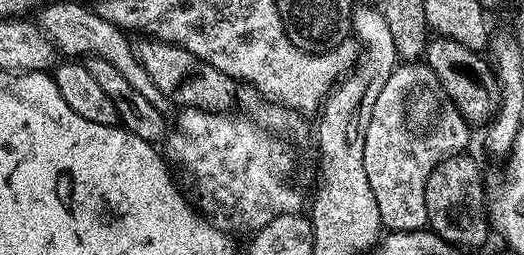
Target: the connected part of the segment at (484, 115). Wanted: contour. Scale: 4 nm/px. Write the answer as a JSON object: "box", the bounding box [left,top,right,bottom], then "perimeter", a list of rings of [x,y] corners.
{"box":[424,36,498,124],"perimeter":[[[434,36],[427,41],[426,53],[424,55],[425,65],[432,68],[432,72],[436,76],[436,80],[440,80],[440,84],[448,96],[461,110],[467,122],[471,124],[486,124],[493,119],[498,112],[498,84],[494,77],[494,67],[483,55],[476,50],[464,48],[464,44],[460,44],[451,38]]]}

